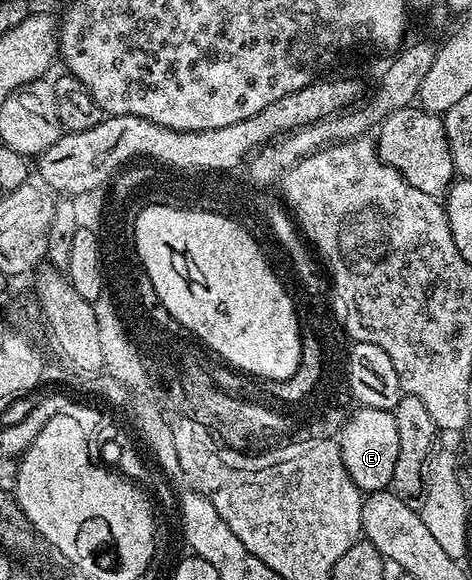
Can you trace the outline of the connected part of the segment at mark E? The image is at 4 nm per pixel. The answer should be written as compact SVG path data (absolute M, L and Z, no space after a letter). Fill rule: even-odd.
M358 406L355 411L355 414L351 413L347 417L346 423L342 425L342 432L336 439L344 468L348 468L348 476L352 476L359 490L385 490L392 480L392 472L396 472L396 452L400 448L394 411L367 406Z

